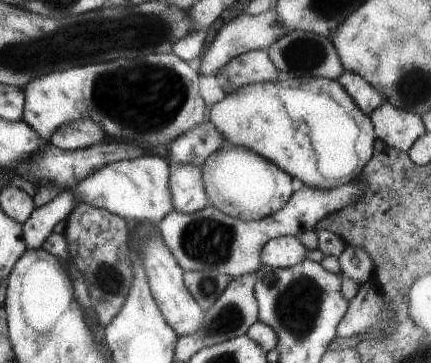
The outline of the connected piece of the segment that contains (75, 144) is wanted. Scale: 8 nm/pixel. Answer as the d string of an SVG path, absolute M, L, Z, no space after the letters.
M80 118L54 130L48 138L48 143L60 150L84 150L92 144L105 141L104 136L100 126L96 126L90 118Z

